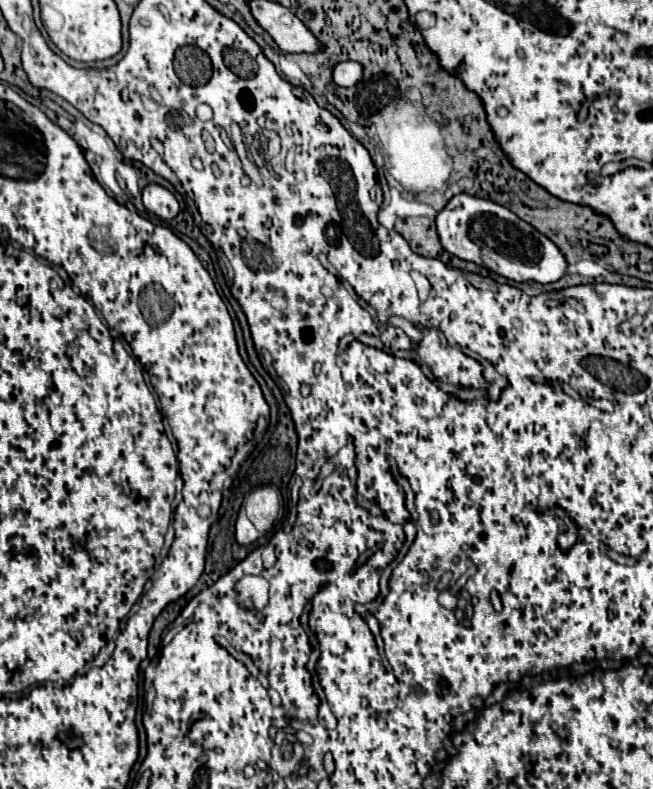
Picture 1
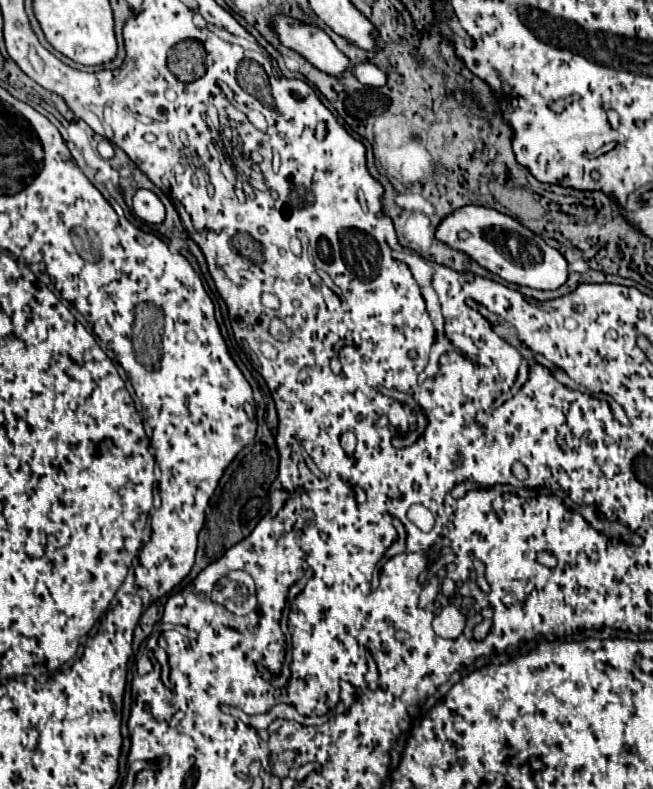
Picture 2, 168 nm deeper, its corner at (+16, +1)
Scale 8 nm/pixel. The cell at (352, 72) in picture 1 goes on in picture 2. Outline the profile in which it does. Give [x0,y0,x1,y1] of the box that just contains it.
[352,64,386,86]

